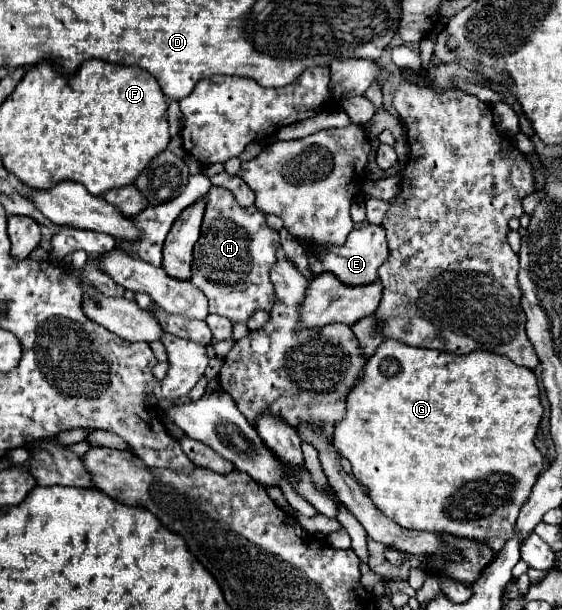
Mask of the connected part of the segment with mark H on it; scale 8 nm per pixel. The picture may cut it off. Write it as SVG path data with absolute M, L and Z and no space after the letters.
M211 187L207 193L205 217L201 225L201 237L195 243L193 251L193 275L191 283L201 289L209 299L209 313L217 313L227 317L229 321L247 321L253 311L263 309L269 311L273 305L273 287L269 279L271 265L277 261L275 251L279 249L279 233L265 223L265 213L255 205L243 209L227 189Z

